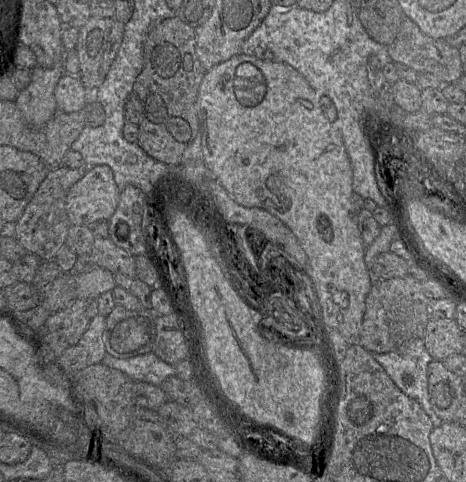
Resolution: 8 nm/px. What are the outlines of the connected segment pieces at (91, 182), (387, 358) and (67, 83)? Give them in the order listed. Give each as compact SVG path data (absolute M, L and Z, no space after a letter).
M107 165L88 167L84 176L67 192L66 211L71 225L88 226L96 221L109 221L120 198L120 189L114 181L112 169Z
M413 338L388 353L372 353L395 385L415 399L432 421L433 427L443 421L436 415L429 400L427 367L433 360L423 338Z
M64 73L55 87L54 96L57 109L71 113L86 106L90 98L90 92L78 76Z

